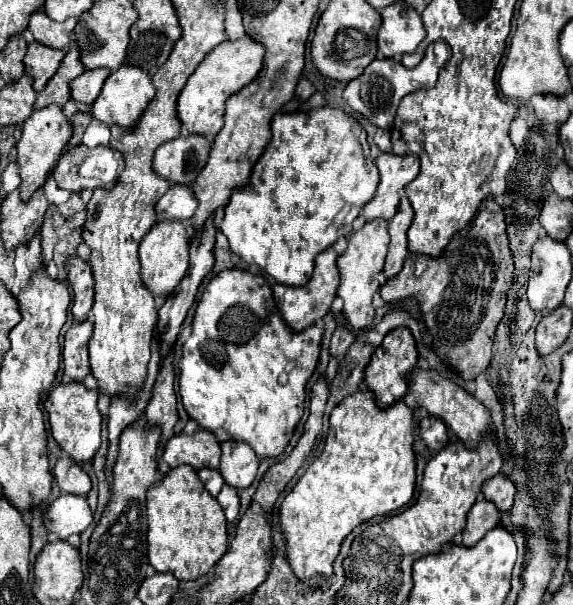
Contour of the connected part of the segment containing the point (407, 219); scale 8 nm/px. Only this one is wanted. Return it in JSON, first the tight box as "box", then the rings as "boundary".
{"box":[380,194,514,380],"boundary":[[[404,194],[400,210],[390,220],[388,228],[390,246],[382,274],[390,280],[380,288],[380,296],[386,304],[414,298],[420,306],[426,330],[432,334],[432,350],[452,372],[460,374],[464,380],[474,380],[490,364],[492,336],[504,316],[506,294],[514,280],[514,260],[508,248],[504,212],[494,202],[494,198],[486,198],[480,204],[470,228],[456,234],[440,258],[428,258],[420,254],[408,256],[406,232],[412,224],[412,218],[414,210]]]}

